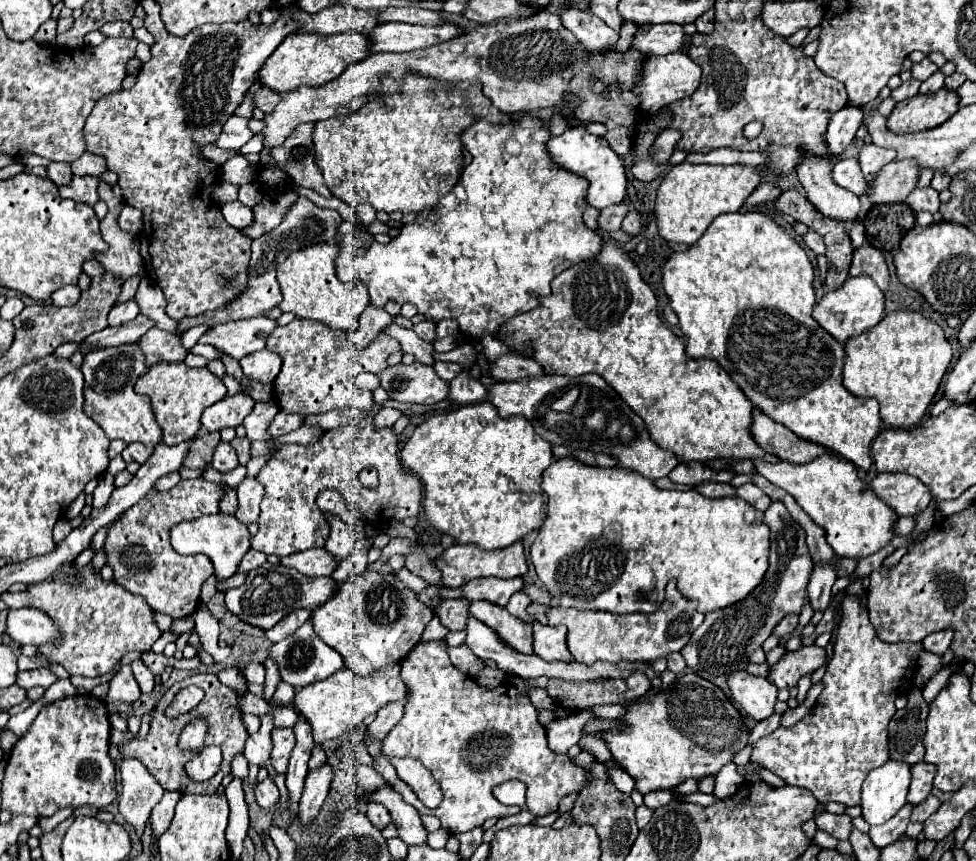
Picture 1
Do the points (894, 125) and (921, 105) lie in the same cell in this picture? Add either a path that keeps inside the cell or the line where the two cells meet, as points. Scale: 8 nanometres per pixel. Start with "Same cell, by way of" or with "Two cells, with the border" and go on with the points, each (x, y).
Same cell, by way of (905, 112)

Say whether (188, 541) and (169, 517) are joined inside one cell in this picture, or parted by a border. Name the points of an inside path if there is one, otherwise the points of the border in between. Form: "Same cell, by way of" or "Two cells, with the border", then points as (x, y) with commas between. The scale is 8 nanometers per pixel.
Two cells, with the border (210, 559), (205, 554), (180, 554), (171, 545), (170, 534), (172, 528), (175, 528), (179, 523), (187, 523), (203, 515)

